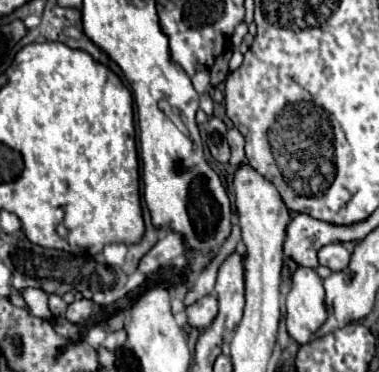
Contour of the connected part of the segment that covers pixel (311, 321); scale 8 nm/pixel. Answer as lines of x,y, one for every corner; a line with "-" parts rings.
299,267
293,275
293,285
287,295
287,331
299,343
305,345
313,339
313,333
325,323
325,291
323,279
315,269

